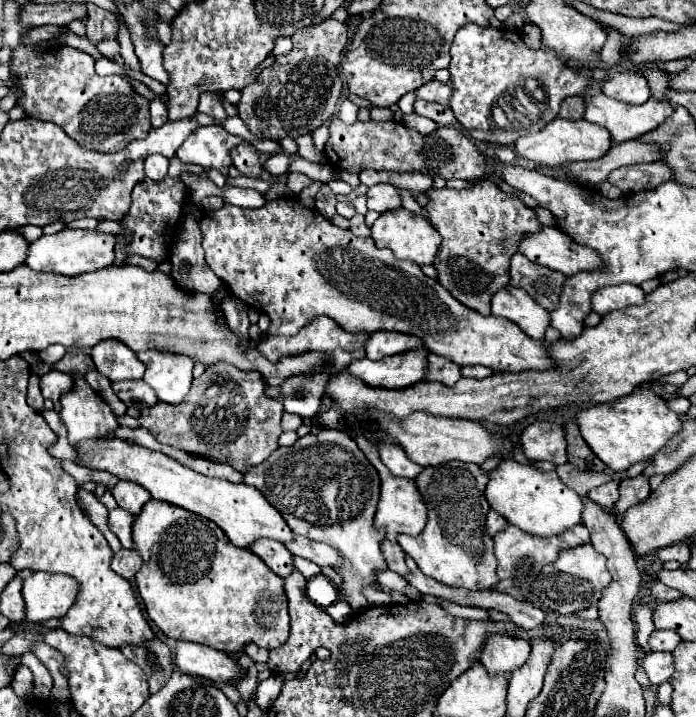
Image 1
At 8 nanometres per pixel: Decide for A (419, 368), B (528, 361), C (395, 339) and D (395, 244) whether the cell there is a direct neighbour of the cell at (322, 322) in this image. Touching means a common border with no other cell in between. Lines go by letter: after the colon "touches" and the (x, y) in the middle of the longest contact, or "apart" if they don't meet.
A: touches (356, 359)
B: touches (314, 318)
C: touches (364, 346)
D: apart

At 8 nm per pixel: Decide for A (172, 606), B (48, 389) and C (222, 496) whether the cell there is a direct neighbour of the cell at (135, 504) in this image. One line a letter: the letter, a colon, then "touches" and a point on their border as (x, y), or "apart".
A: touches (141, 509)
B: apart
C: touches (137, 484)

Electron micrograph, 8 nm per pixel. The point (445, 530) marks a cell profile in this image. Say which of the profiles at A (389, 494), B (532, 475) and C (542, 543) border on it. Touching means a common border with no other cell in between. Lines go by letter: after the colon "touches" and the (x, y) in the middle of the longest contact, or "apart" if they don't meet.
A: touches (426, 516)
B: touches (484, 491)
C: touches (496, 563)

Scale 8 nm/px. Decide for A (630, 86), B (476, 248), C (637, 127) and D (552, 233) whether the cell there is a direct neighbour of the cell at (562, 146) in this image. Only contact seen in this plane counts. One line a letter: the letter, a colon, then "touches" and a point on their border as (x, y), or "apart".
A: apart
B: apart
C: touches (601, 126)
D: apart

